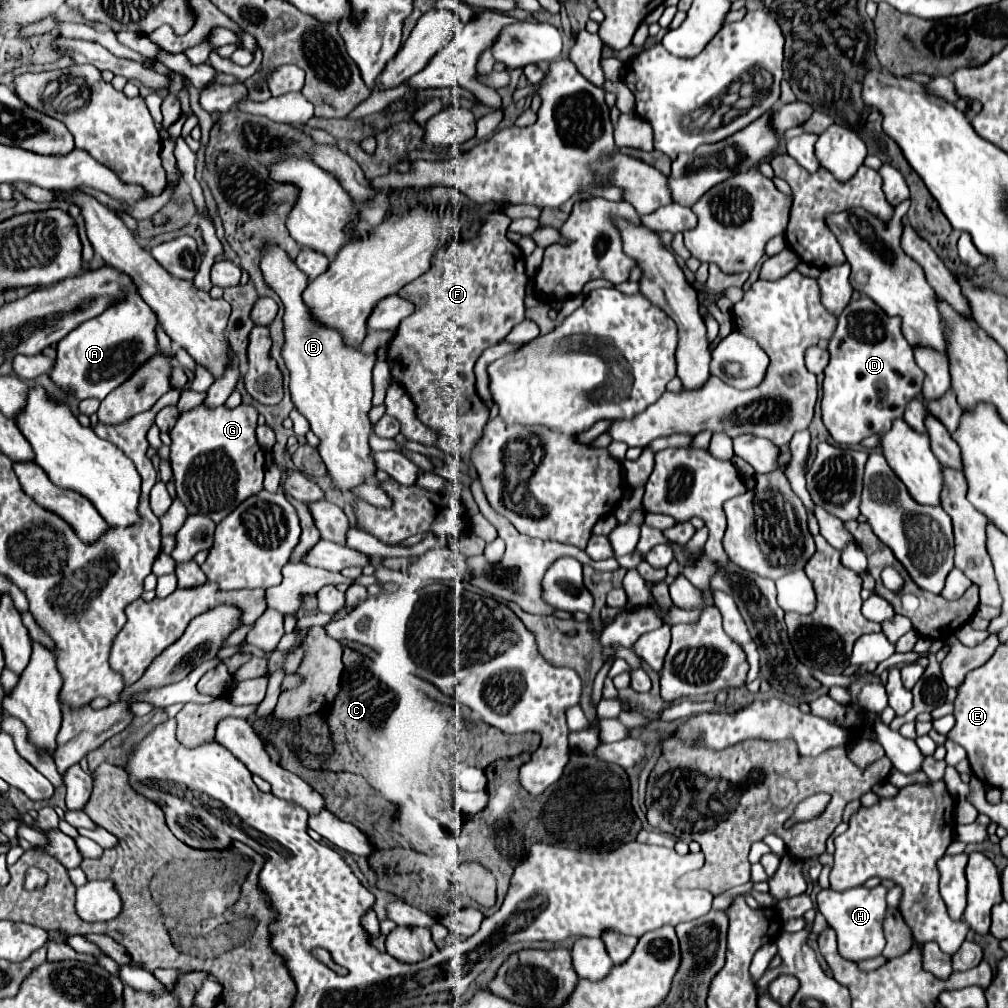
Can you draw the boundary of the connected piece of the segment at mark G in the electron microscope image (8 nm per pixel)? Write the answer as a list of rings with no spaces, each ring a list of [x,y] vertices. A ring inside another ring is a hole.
[[[201,404],[179,416],[171,430],[171,468],[177,498],[185,504],[189,514],[203,514],[213,522],[221,522],[245,498],[263,490],[265,454],[259,452],[255,428],[257,410],[245,404],[233,410],[225,406],[211,410]],[[219,454],[229,460],[217,460]]]

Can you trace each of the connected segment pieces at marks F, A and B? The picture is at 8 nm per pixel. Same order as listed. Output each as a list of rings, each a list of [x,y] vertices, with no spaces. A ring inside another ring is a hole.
[[[487,212],[479,234],[475,234],[473,238],[451,240],[449,246],[445,244],[435,252],[431,268],[399,290],[401,296],[417,304],[417,310],[411,316],[403,318],[387,352],[393,382],[403,386],[411,400],[419,406],[419,420],[439,432],[435,446],[453,456],[461,456],[465,462],[471,446],[475,446],[475,442],[479,440],[479,434],[483,432],[489,418],[487,408],[475,392],[473,364],[483,350],[495,346],[509,334],[515,324],[525,320],[525,256],[521,248],[505,236],[509,222],[511,218],[503,216],[501,212]]]
[[[131,292],[127,300],[111,306],[101,316],[79,324],[57,344],[57,358],[49,372],[51,382],[67,392],[73,392],[77,400],[103,400],[111,390],[125,382],[131,370],[155,354],[155,324],[155,312],[149,310],[139,294]]]
[[[269,246],[261,270],[265,282],[279,294],[285,304],[285,346],[283,358],[291,372],[289,390],[295,408],[309,420],[313,434],[321,440],[319,454],[327,466],[327,474],[335,490],[351,492],[353,488],[375,480],[377,464],[373,460],[373,450],[369,446],[369,434],[373,424],[369,420],[369,410],[373,408],[373,376],[371,370],[381,358],[381,352],[363,354],[343,342],[337,330],[327,330],[311,320],[307,306],[303,306],[301,292],[307,286],[307,276],[289,260],[289,256],[277,248]]]

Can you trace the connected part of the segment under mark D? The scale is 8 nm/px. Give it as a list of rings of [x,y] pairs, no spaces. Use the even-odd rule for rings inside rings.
[[[861,296],[859,300],[851,302],[841,316],[837,318],[837,328],[829,340],[827,346],[831,358],[825,368],[825,380],[823,380],[823,400],[821,400],[821,412],[823,412],[823,424],[833,436],[833,440],[841,446],[859,444],[863,438],[873,434],[883,434],[891,430],[893,420],[903,418],[903,412],[907,404],[921,396],[923,392],[923,370],[915,364],[913,348],[905,340],[901,332],[901,318],[885,314],[869,296]]]

